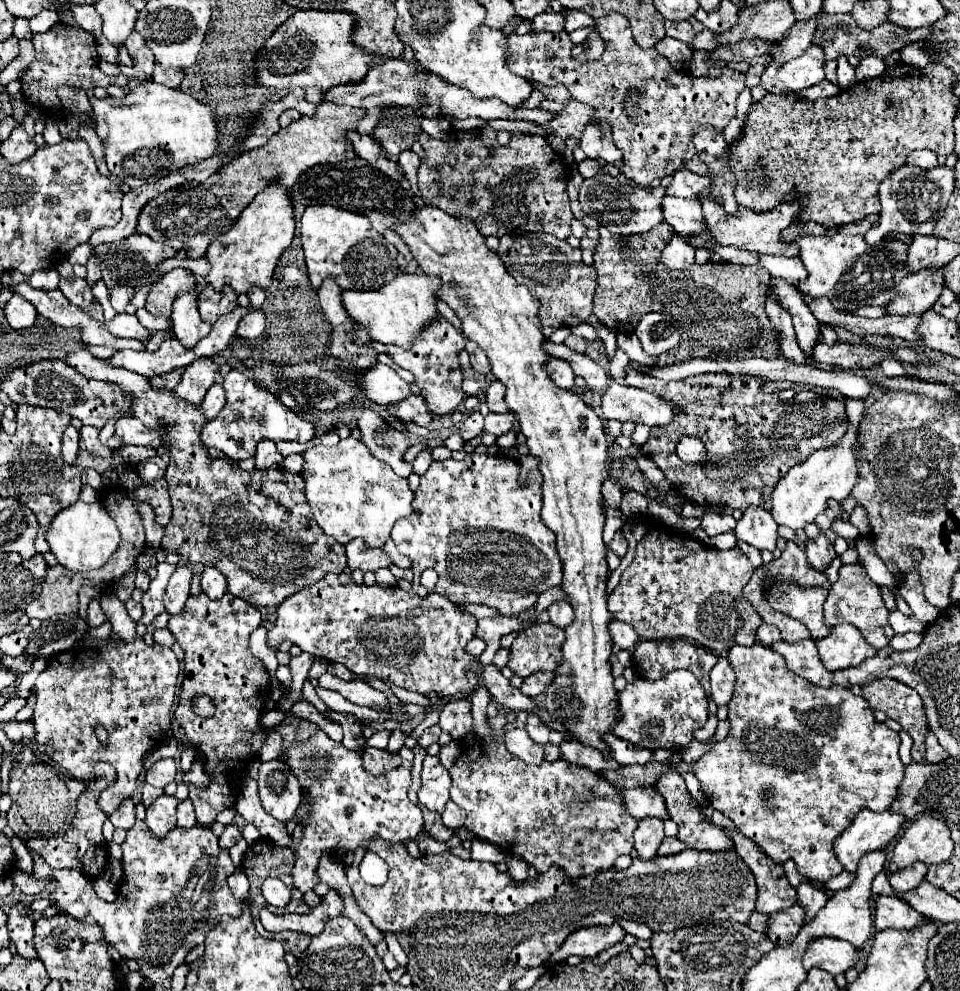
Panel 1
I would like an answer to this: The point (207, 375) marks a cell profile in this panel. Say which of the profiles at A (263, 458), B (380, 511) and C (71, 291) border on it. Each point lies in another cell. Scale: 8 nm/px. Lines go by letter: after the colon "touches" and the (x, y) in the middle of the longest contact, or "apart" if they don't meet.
A: apart
B: apart
C: apart

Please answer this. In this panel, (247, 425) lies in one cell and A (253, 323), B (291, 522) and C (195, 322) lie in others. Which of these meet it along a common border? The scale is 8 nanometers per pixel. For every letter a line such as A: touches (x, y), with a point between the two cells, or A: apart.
A: apart
B: touches (200, 437)
C: apart

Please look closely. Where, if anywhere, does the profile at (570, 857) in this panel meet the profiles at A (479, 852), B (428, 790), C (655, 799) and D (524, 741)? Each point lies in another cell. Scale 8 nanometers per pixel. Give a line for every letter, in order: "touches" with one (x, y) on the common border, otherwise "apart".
A: touches (492, 843)
B: touches (450, 784)
C: touches (626, 807)
D: touches (518, 757)

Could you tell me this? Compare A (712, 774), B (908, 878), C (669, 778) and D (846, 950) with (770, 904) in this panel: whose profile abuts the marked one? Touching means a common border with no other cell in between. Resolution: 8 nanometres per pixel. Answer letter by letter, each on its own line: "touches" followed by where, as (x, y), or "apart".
A: touches (759, 847)
B: apart
C: touches (728, 838)
D: apart

